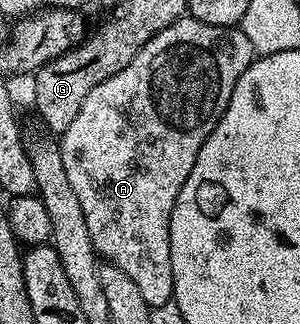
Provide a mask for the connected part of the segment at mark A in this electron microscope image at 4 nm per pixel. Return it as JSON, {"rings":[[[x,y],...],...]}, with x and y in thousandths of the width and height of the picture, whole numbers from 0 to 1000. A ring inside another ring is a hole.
{"rings":[[[633,52],[593,59],[513,108],[403,225],[297,275],[283,324],[270,324],[230,398],[203,407],[203,497],[217,497],[230,571],[257,593],[257,620],[270,620],[270,657],[283,657],[283,694],[297,694],[297,731],[310,731],[320,775],[353,809],[443,855],[470,917],[503,951],[577,923],[563,670],[590,596],[617,571],[617,546],[643,534],[643,497],[657,497],[670,448],[710,410],[803,225],[830,213],[847,179],[843,139],[830,139],[830,114],[793,80],[727,83]]]}

